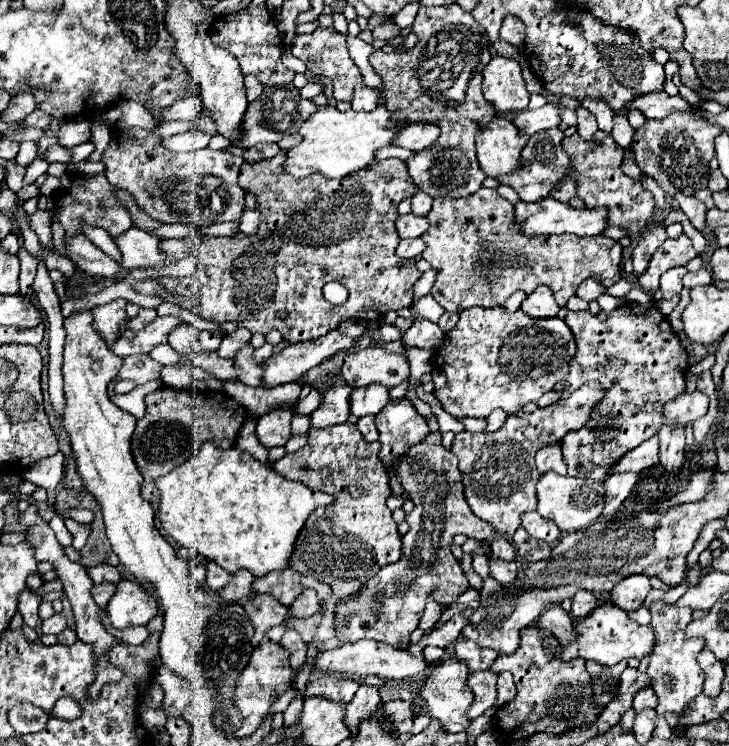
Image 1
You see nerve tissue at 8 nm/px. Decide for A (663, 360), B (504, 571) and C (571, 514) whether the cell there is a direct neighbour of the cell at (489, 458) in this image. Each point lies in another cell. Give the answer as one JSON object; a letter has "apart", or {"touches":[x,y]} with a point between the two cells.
{"A":{"touches":[591,409]},"B":"apart","C":{"touches":[535,492]}}

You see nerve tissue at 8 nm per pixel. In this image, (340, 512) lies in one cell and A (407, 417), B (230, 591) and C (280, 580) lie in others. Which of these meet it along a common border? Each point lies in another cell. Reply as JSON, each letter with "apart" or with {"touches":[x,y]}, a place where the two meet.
{"A":{"touches":[384,466]},"B":"apart","C":{"touches":[315,578]}}

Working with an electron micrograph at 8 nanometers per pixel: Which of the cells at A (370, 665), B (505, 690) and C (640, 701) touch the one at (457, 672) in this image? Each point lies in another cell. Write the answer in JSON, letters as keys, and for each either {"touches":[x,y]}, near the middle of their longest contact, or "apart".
{"A":{"touches":[428,672]},"B":"apart","C":"apart"}

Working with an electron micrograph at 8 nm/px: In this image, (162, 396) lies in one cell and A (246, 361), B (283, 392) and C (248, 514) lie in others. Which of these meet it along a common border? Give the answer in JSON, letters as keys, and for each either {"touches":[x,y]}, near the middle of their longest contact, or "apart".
{"A":"apart","B":{"touches":[236,401]},"C":{"touches":[186,460]}}

